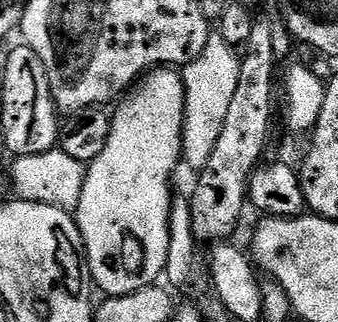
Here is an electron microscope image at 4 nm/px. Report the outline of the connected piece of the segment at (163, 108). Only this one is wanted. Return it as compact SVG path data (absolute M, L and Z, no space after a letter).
M160 67L149 72L115 106L110 139L102 155L94 159L84 175L84 186L74 216L84 240L89 274L97 290L109 297L130 295L147 285L155 285L165 276L170 255L170 215L174 192L168 180L172 168L181 164L184 152L184 79L175 68Z

